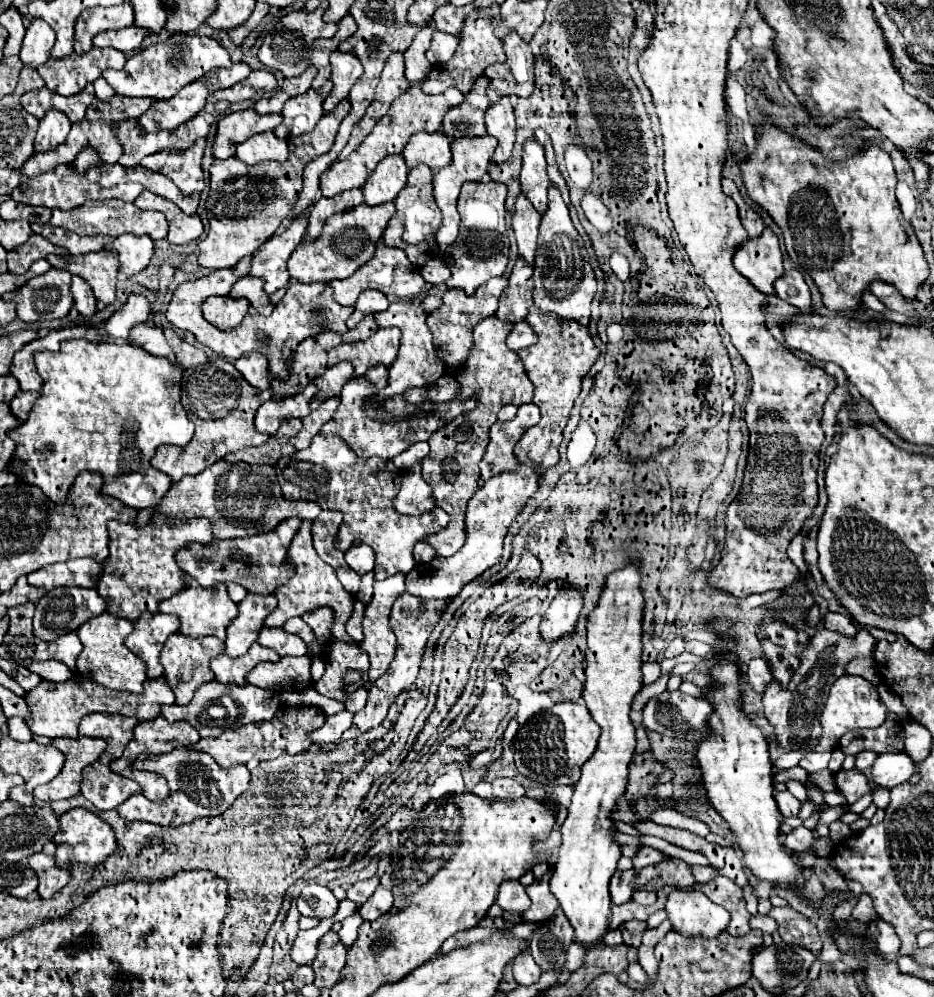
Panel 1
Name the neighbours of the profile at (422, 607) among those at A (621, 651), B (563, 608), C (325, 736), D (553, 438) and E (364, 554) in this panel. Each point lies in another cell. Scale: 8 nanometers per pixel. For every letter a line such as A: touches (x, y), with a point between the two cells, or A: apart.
A: apart
B: apart
C: touches (347, 728)
D: touches (425, 598)
E: apart

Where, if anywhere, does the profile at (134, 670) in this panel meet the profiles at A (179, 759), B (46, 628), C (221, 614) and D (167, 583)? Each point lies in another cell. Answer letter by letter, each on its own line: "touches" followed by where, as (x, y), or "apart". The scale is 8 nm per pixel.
A: apart
B: touches (89, 620)
C: apart
D: touches (119, 617)

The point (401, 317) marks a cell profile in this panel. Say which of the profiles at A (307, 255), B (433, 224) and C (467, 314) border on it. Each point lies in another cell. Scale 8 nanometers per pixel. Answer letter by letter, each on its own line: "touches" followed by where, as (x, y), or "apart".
A: apart
B: apart
C: touches (432, 342)

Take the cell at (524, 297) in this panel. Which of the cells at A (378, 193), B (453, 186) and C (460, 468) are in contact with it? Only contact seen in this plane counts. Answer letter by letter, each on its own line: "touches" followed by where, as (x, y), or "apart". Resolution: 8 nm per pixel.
A: apart
B: apart
C: touches (503, 320)

